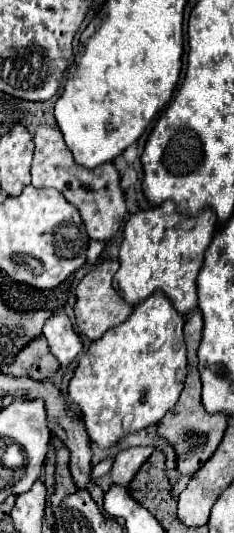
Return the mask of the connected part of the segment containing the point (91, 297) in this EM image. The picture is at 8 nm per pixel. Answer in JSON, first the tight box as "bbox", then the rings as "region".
{"bbox":[74,259,134,341],"region":[[[104,259],[90,273],[86,273],[76,287],[76,305],[74,305],[76,325],[78,325],[78,331],[86,335],[90,341],[100,339],[108,329],[124,323],[134,311],[134,307],[126,305],[122,297],[116,293],[116,289],[112,287],[112,277],[116,271],[118,271],[118,263],[114,263],[112,259]]]}

